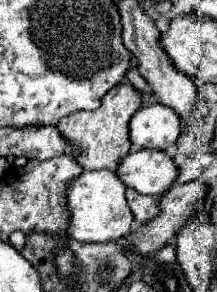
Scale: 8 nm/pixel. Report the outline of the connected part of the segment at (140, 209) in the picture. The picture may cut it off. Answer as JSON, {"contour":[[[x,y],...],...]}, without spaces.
{"contour":[[[125,188],[125,194],[127,194],[127,204],[129,204],[129,208],[131,208],[131,212],[133,212],[133,216],[135,216],[135,226],[141,226],[141,224],[145,224],[147,220],[151,220],[151,218],[155,218],[155,214],[157,214],[157,198],[151,198],[151,196],[143,196],[143,194],[139,194],[139,192],[135,192],[133,188]]]}

